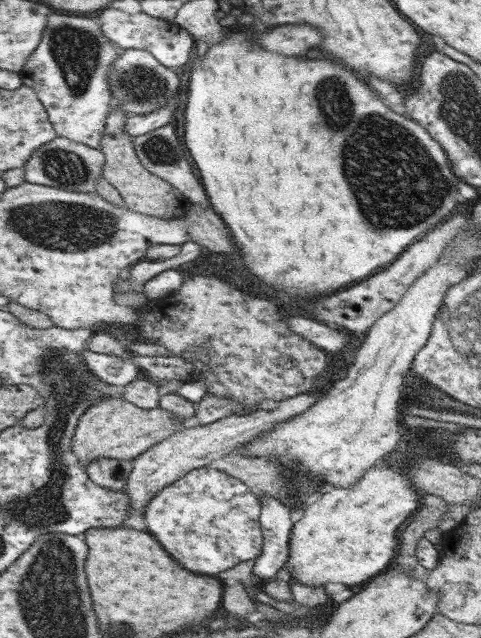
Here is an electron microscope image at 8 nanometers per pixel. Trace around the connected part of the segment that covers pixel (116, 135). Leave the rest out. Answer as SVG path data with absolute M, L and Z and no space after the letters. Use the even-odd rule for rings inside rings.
M113 105L112 109L114 110L111 110L107 116L102 145L99 146L99 151L103 151L103 155L106 155L107 167L103 170L104 178L118 190L127 208L157 216L159 219L181 219L187 204L182 191L147 171L141 161L137 161L137 153L133 153L133 147L131 147L132 137L126 133L125 129L128 115L118 106Z

